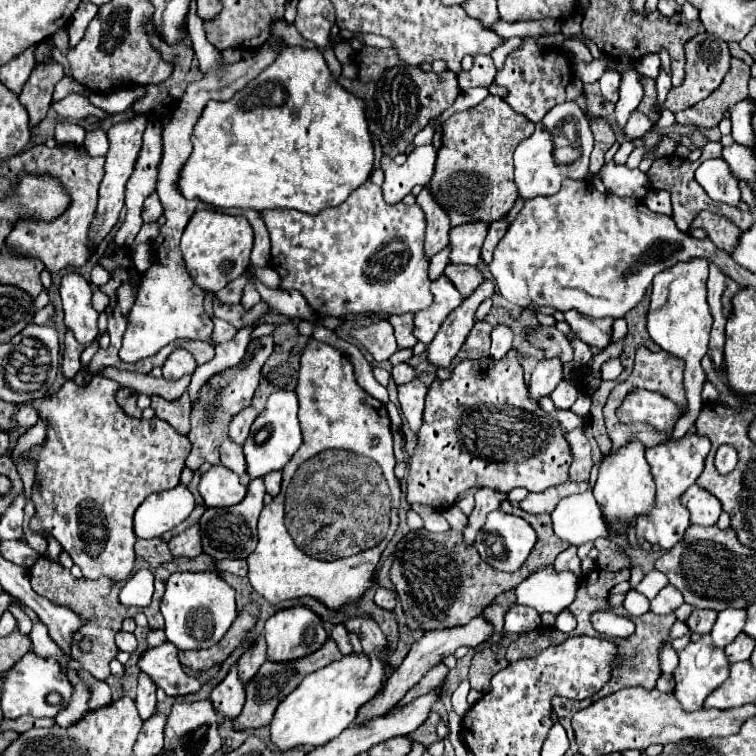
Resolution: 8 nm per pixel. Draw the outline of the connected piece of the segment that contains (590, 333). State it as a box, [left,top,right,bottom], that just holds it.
[565,309,613,349]

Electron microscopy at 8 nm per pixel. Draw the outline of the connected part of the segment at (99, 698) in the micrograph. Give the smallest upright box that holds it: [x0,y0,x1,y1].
[79,669,112,710]

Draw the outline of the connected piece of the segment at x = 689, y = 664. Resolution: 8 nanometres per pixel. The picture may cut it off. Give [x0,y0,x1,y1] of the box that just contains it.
[673,635,729,711]

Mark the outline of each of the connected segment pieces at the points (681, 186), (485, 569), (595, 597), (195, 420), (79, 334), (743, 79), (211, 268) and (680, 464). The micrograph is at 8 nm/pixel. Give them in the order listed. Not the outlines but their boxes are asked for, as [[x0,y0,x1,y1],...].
[[647,143,754,233],[391,509,567,631],[569,569,629,635],[187,337,273,471],[59,273,99,347],[675,59,751,127],[181,211,253,291],[635,433,711,549]]

